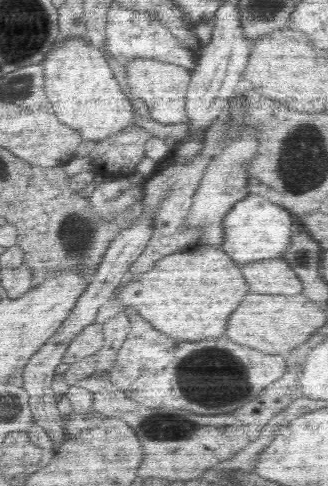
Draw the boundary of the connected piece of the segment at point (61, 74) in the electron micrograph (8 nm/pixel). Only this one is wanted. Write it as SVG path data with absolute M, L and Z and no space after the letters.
M69 38L65 42L55 43L53 50L46 54L47 58L43 60L43 70L45 70L45 92L49 102L55 108L55 114L59 118L59 122L75 128L81 132L81 136L85 140L103 140L111 134L117 134L119 130L123 130L125 126L131 125L133 122L133 106L129 102L129 98L123 94L123 90L119 88L115 74L111 72L107 60L103 58L103 54L99 50L95 50L90 42L85 42L81 38Z

